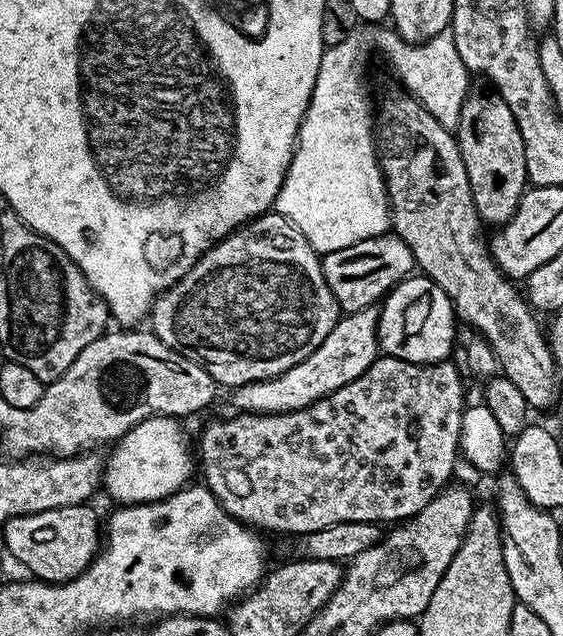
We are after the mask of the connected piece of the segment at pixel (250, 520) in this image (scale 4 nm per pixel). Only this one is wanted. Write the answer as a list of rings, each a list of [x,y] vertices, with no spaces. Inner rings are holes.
[[[380,356],[380,357],[379,357],[379,358],[378,358],[378,360],[377,360],[377,361],[375,361],[375,362],[374,362],[374,363],[373,363],[373,365],[372,365],[372,366],[370,366],[370,367],[369,367],[369,369],[368,369],[368,370],[367,370],[367,371],[366,371],[366,372],[364,372],[364,373],[363,373],[363,374],[362,374],[362,375],[361,375],[361,376],[357,376],[357,380],[353,380],[353,381],[352,381],[352,382],[350,382],[350,383],[349,383],[349,384],[345,384],[345,386],[344,386],[344,387],[343,387],[343,388],[337,388],[337,390],[336,390],[336,391],[335,391],[335,392],[333,392],[333,393],[332,393],[332,394],[326,394],[326,395],[325,395],[325,396],[324,396],[324,397],[323,397],[323,398],[322,398],[322,399],[321,399],[321,400],[317,400],[317,401],[316,401],[316,402],[314,402],[314,403],[313,403],[313,404],[309,404],[309,405],[308,405],[308,406],[307,406],[307,407],[306,407],[306,408],[304,408],[304,410],[290,410],[290,411],[289,411],[289,412],[281,412],[281,413],[280,413],[280,414],[247,414],[247,413],[244,413],[244,412],[239,412],[239,413],[236,413],[236,414],[235,414],[235,415],[234,415],[234,416],[231,416],[231,417],[235,417],[235,418],[223,418],[223,419],[221,419],[221,420],[220,420],[220,422],[211,422],[211,423],[209,423],[209,424],[208,424],[208,426],[207,426],[207,427],[205,427],[205,428],[204,428],[204,430],[203,430],[203,435],[201,435],[201,436],[200,436],[200,438],[199,438],[199,442],[198,442],[198,438],[197,438],[197,462],[198,462],[198,465],[199,465],[199,466],[200,466],[200,467],[201,467],[201,474],[202,474],[202,470],[203,470],[203,478],[204,478],[204,479],[203,479],[203,478],[202,478],[202,481],[203,481],[203,482],[204,482],[204,483],[205,483],[205,485],[206,485],[206,487],[207,487],[207,489],[208,489],[208,490],[211,490],[211,491],[212,491],[212,492],[213,492],[213,496],[214,496],[214,497],[215,497],[215,498],[216,498],[216,500],[218,500],[218,502],[219,502],[219,503],[220,503],[220,504],[221,504],[221,505],[223,505],[223,507],[224,507],[224,508],[225,508],[225,512],[229,512],[229,513],[230,513],[230,514],[231,514],[231,515],[232,515],[232,516],[233,516],[233,517],[235,517],[235,519],[236,519],[236,520],[238,520],[238,521],[239,521],[239,522],[242,522],[242,523],[244,523],[244,524],[246,524],[246,525],[248,525],[248,526],[250,526],[250,527],[252,527],[252,528],[258,528],[258,529],[259,529],[259,530],[260,530],[260,531],[263,531],[263,530],[276,530],[276,532],[277,532],[277,533],[279,533],[279,534],[291,534],[291,535],[290,535],[290,536],[298,536],[298,535],[301,535],[301,534],[307,534],[307,533],[313,533],[313,532],[317,532],[317,531],[318,531],[318,530],[319,530],[319,529],[325,529],[325,527],[327,527],[327,526],[331,526],[331,525],[335,525],[335,524],[341,524],[341,523],[342,523],[342,522],[347,522],[347,521],[365,521],[365,522],[373,522],[373,523],[378,523],[378,524],[385,524],[385,522],[387,522],[387,523],[386,523],[386,524],[398,524],[398,523],[400,523],[400,522],[402,522],[402,521],[404,521],[404,520],[406,520],[406,519],[409,519],[409,518],[412,518],[412,517],[413,517],[413,516],[414,516],[414,514],[416,514],[416,513],[417,513],[417,512],[421,512],[421,508],[425,508],[425,504],[429,504],[429,503],[430,503],[430,502],[432,502],[432,500],[433,500],[433,499],[434,499],[434,498],[435,498],[435,497],[437,497],[437,496],[438,496],[438,495],[439,495],[439,494],[440,494],[440,492],[441,492],[441,491],[443,491],[443,487],[444,487],[444,486],[446,486],[446,485],[448,485],[448,483],[450,483],[450,482],[451,482],[451,481],[452,481],[452,478],[451,478],[451,473],[453,473],[453,472],[454,472],[454,470],[455,470],[455,457],[456,457],[456,458],[457,458],[457,459],[458,459],[458,458],[459,458],[459,457],[460,457],[460,454],[461,454],[461,451],[460,451],[460,440],[459,440],[459,434],[460,434],[460,432],[461,432],[461,431],[462,431],[462,430],[461,430],[461,424],[462,424],[462,416],[463,416],[463,412],[464,412],[464,409],[465,409],[465,401],[464,401],[464,402],[463,402],[463,378],[462,378],[462,376],[461,376],[461,375],[459,375],[459,370],[458,370],[458,368],[457,368],[457,367],[455,367],[455,366],[454,366],[454,364],[453,364],[453,363],[454,363],[454,361],[451,361],[451,360],[448,360],[448,361],[445,361],[445,362],[429,362],[429,363],[426,363],[426,364],[424,364],[424,363],[421,363],[421,362],[406,362],[406,361],[405,361],[405,360],[401,360],[401,359],[400,359],[400,358],[392,358],[392,357],[390,357],[390,356]]]

